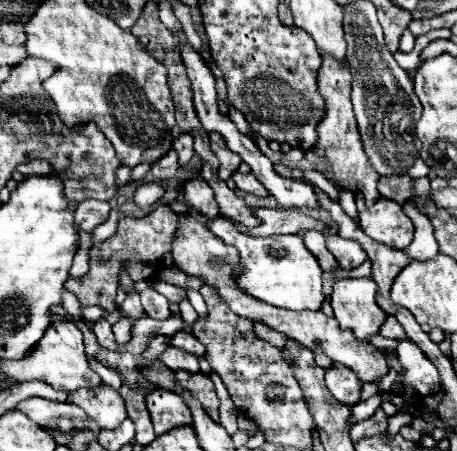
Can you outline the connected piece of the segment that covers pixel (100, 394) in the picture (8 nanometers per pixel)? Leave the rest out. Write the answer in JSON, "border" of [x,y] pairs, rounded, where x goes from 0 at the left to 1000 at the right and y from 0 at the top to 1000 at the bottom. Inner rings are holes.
{"border":[[[230,847],[208,860],[173,860],[155,869],[147,891],[186,905],[190,918],[208,927],[221,949],[256,949],[278,927],[265,874]]]}

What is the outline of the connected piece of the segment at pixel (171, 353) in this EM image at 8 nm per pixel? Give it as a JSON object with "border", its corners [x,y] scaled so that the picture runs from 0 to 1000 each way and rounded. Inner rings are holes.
{"border":[[[365,767],[365,776],[348,789],[361,812],[374,820],[409,820],[409,825],[435,825],[431,789],[418,789],[418,780],[396,780],[396,772]]]}

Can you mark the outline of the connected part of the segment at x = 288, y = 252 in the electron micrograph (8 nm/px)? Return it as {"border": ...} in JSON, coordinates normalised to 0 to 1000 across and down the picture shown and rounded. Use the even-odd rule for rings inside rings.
{"border":[[[492,483],[462,488],[457,510],[492,541],[523,554],[523,581],[532,599],[514,608],[514,630],[532,647],[571,670],[628,687],[698,687],[711,665],[702,643],[702,594],[654,523],[554,528],[519,514],[519,506]]]}

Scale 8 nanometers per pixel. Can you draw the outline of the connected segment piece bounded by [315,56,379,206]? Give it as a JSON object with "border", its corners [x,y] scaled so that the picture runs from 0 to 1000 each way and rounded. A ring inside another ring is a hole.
{"border":[[[702,124],[702,129],[707,129],[707,142],[694,160],[694,204],[711,222],[711,262],[694,275],[698,310],[689,319],[689,333],[702,350],[720,355],[720,364],[729,368],[729,404],[733,408],[764,417],[772,426],[786,417],[799,435],[803,457],[816,457],[829,443],[829,421],[825,421],[829,386],[807,364],[807,350],[803,350],[794,319],[790,319],[790,297],[781,284],[768,217],[764,217],[764,208],[768,208],[764,137],[746,133],[746,142],[737,142],[737,133],[729,133],[724,124]]]}

